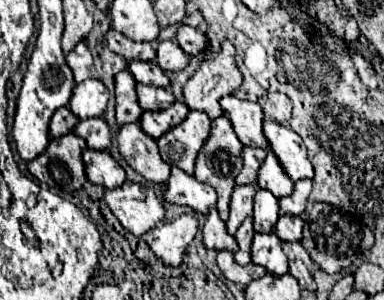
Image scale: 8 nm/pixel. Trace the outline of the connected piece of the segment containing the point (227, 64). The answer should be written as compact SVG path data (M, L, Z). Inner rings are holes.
M222 41L222 49L212 59L202 59L196 73L184 85L182 103L188 109L204 111L210 119L224 115L220 99L230 95L242 83L242 73L234 63L234 45Z

